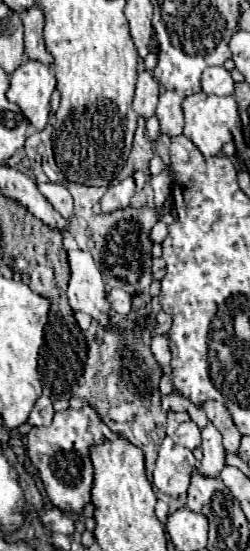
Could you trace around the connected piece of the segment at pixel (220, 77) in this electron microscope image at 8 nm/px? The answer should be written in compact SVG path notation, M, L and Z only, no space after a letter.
M207 67L201 77L203 91L209 95L233 95L233 79L225 67Z

